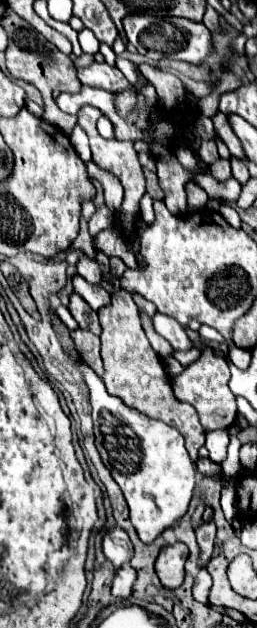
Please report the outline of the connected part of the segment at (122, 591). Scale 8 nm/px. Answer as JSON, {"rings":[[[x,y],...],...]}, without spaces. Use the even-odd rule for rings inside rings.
{"rings":[[[124,563],[114,577],[112,583],[112,595],[118,599],[128,599],[132,595],[132,583],[136,581],[136,571],[130,567],[130,563]]]}

